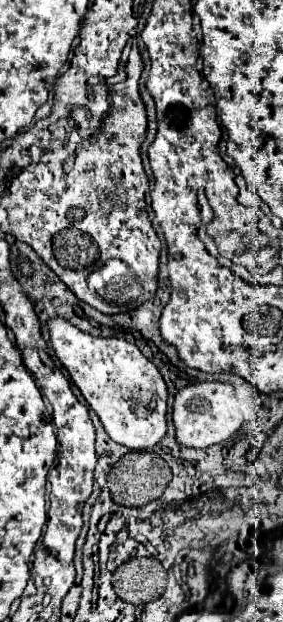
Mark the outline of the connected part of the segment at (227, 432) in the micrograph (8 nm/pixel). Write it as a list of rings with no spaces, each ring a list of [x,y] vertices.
[[[198,382],[182,388],[174,396],[174,426],[176,438],[184,446],[208,448],[228,440],[242,426],[242,412],[238,408],[234,386],[228,382]]]

